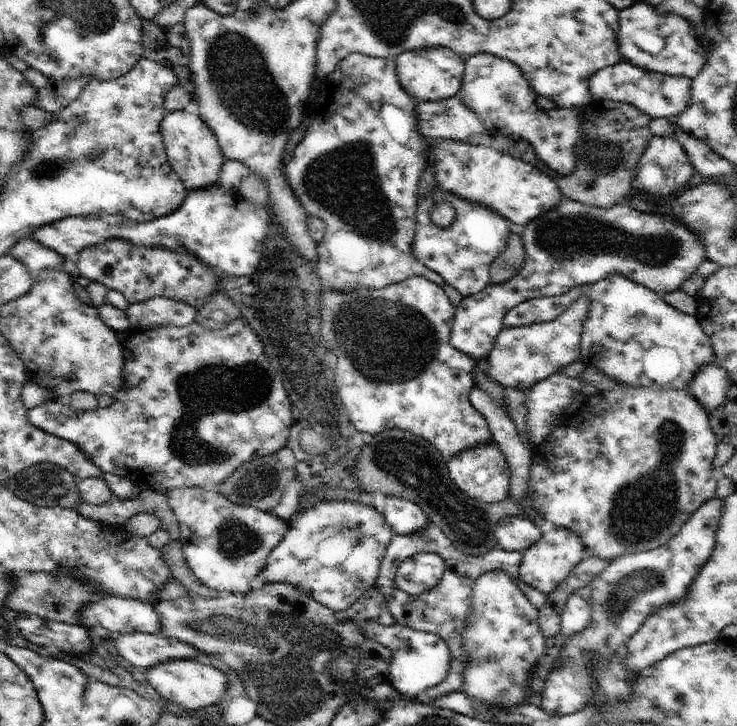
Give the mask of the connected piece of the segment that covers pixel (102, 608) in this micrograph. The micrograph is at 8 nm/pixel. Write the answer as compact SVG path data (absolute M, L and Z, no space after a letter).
M116 595L104 596L96 602L85 604L79 612L78 622L78 625L83 626L88 631L94 624L100 624L115 634L150 633L154 635L160 628L160 620L155 611L154 603Z

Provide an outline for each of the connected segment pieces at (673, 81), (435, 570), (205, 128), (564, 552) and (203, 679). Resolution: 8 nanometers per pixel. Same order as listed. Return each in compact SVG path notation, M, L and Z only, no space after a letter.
M620 61L595 72L589 78L591 98L596 101L611 100L634 105L643 113L654 118L675 119L690 104L692 79L685 76L665 75L656 71L640 68L630 61Z
M416 553L395 572L396 586L407 595L420 596L434 588L443 577L445 560L436 553Z
M190 109L188 112L184 110L167 114L162 119L160 128L168 162L188 192L218 184L220 171L227 160L222 154L217 136L196 111Z
M554 528L541 535L528 550L523 552L518 582L529 584L541 593L549 595L569 577L572 569L584 558L586 550L579 536L567 528Z
M171 660L148 669L143 677L162 698L170 703L180 704L185 710L202 710L228 699L226 690L230 686L230 680L225 670L207 661Z

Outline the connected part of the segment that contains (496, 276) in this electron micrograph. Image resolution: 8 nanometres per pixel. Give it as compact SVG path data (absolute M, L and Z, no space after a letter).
M510 233L506 248L494 259L490 269L491 284L510 280L523 267L525 250L522 235Z

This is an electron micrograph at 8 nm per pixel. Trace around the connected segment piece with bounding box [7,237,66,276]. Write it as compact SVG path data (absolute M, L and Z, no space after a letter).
M26 237L17 240L8 249L7 254L12 255L18 262L26 265L29 273L33 276L43 268L61 268L62 261L66 260L57 252Z

